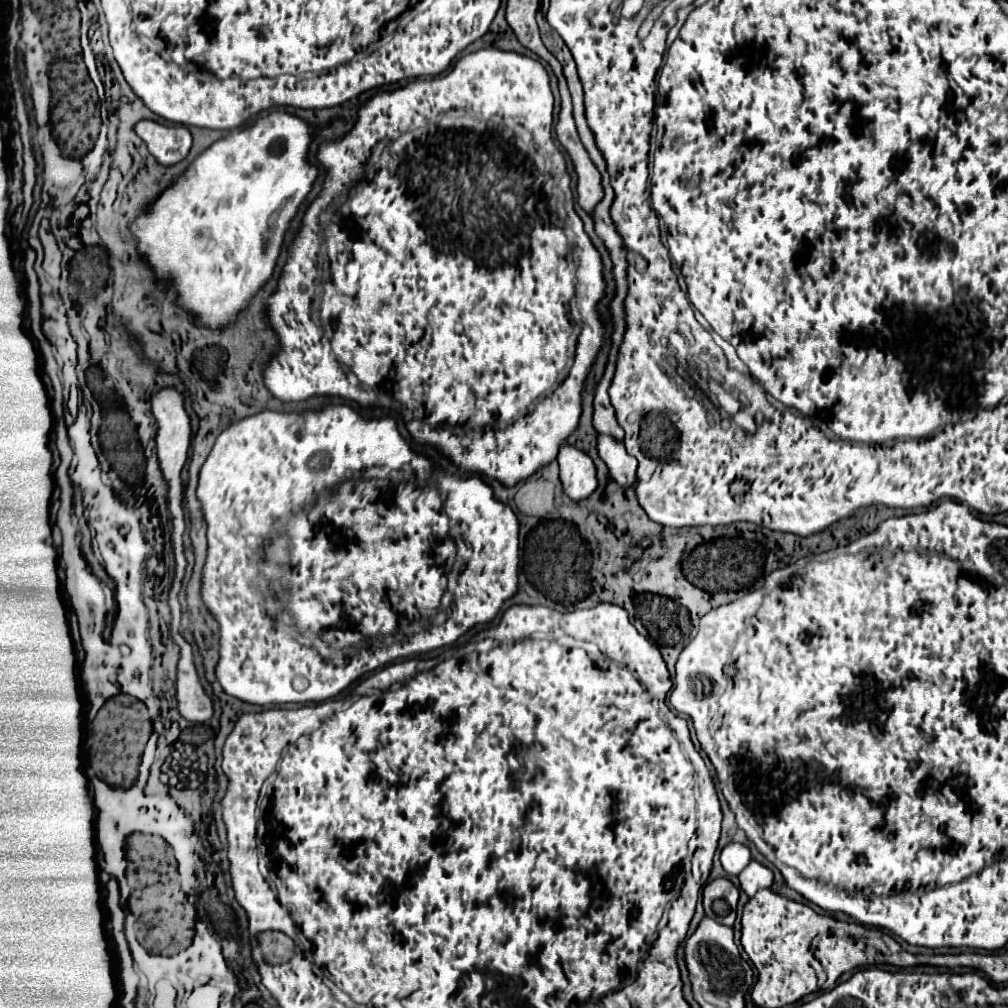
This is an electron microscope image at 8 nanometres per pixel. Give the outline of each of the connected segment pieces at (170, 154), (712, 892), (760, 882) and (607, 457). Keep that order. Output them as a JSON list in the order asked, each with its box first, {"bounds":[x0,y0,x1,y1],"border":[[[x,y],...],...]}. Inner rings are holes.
[{"bounds":[136,120,192,166],"border":[[[140,120],[136,134],[146,142],[150,154],[164,166],[172,166],[188,156],[192,136],[186,126],[164,126],[154,120]]]},{"bounds":[702,878,738,926],"border":[[[728,878],[710,880],[704,886],[704,890],[702,890],[702,906],[704,906],[706,916],[714,918],[720,924],[726,924],[726,926],[732,926],[734,924],[734,920],[736,920],[736,902],[738,902],[738,888]],[[714,900],[724,900],[728,904],[728,912],[724,916],[718,916],[712,910]]]},{"bounds":[738,860,774,896],"border":[[[750,860],[750,866],[746,866],[746,870],[742,870],[742,874],[738,874],[738,880],[740,880],[740,888],[744,888],[744,892],[748,896],[754,896],[760,888],[770,888],[774,874],[764,864]]]},{"bounds":[598,434,636,486],"border":[[[598,434],[598,456],[606,462],[610,476],[620,486],[634,486],[636,484],[636,458],[630,456],[622,442],[610,438],[608,434]]]}]

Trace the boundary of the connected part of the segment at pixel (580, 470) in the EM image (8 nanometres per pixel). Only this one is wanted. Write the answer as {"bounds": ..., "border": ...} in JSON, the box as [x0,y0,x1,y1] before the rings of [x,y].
{"bounds":[556,442,596,500],"border":[[[564,442],[562,448],[558,448],[556,460],[560,466],[560,482],[572,500],[588,498],[596,490],[596,466],[582,450]]]}

